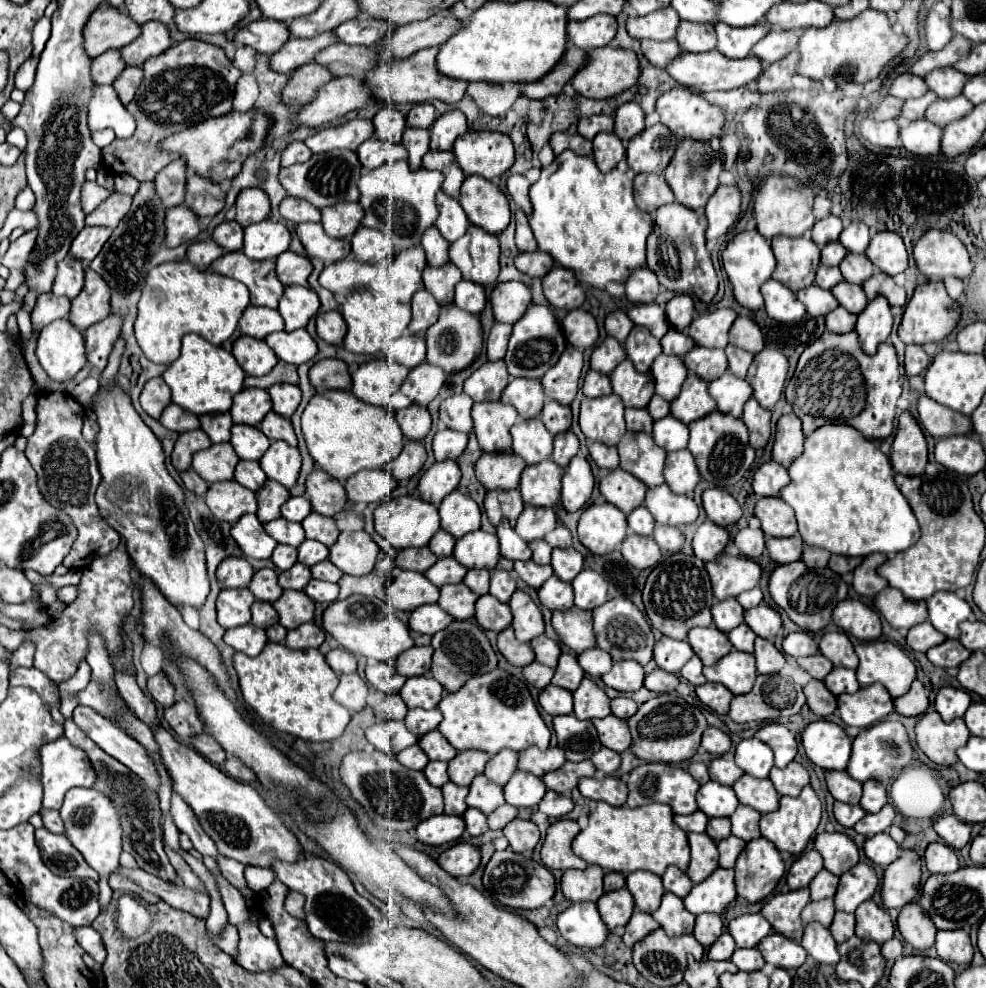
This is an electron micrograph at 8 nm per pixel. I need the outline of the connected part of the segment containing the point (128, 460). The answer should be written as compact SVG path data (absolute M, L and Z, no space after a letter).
M116 387L96 395L96 415L100 425L96 457L102 473L96 503L102 517L124 537L140 573L152 579L172 605L200 609L210 593L204 543L184 505L182 487L164 467L160 441L134 411L130 397Z

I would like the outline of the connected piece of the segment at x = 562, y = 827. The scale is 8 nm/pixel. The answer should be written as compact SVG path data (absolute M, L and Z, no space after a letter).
M570 819L556 821L548 827L548 833L546 833L546 839L540 851L542 863L546 869L566 871L566 869L586 869L588 867L572 851L572 841L578 835L578 831L580 831L578 823Z

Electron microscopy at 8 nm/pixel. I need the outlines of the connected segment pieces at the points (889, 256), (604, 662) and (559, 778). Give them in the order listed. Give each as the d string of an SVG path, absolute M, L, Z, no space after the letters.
M894 231L876 233L866 249L870 261L884 273L896 275L908 267L908 253L902 243L902 237Z
M592 647L592 649L578 655L578 663L586 671L586 675L602 677L612 667L612 657L604 649Z
M566 761L564 767L560 767L552 773L546 773L542 779L550 791L568 795L578 785L580 777L594 777L594 775L596 775L596 769L594 769L592 761L580 761L580 763Z

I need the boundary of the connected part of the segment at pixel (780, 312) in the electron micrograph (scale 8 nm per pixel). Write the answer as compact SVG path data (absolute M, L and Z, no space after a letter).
M768 279L762 285L762 295L764 295L764 303L766 303L764 305L766 313L776 321L782 321L782 323L800 321L806 313L804 305L796 299L796 295L780 281Z

